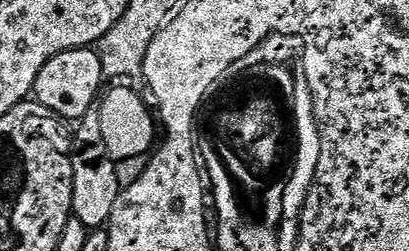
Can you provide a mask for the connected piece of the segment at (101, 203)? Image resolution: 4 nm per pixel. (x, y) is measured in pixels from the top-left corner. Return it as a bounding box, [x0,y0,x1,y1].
[72,112,122,228]

